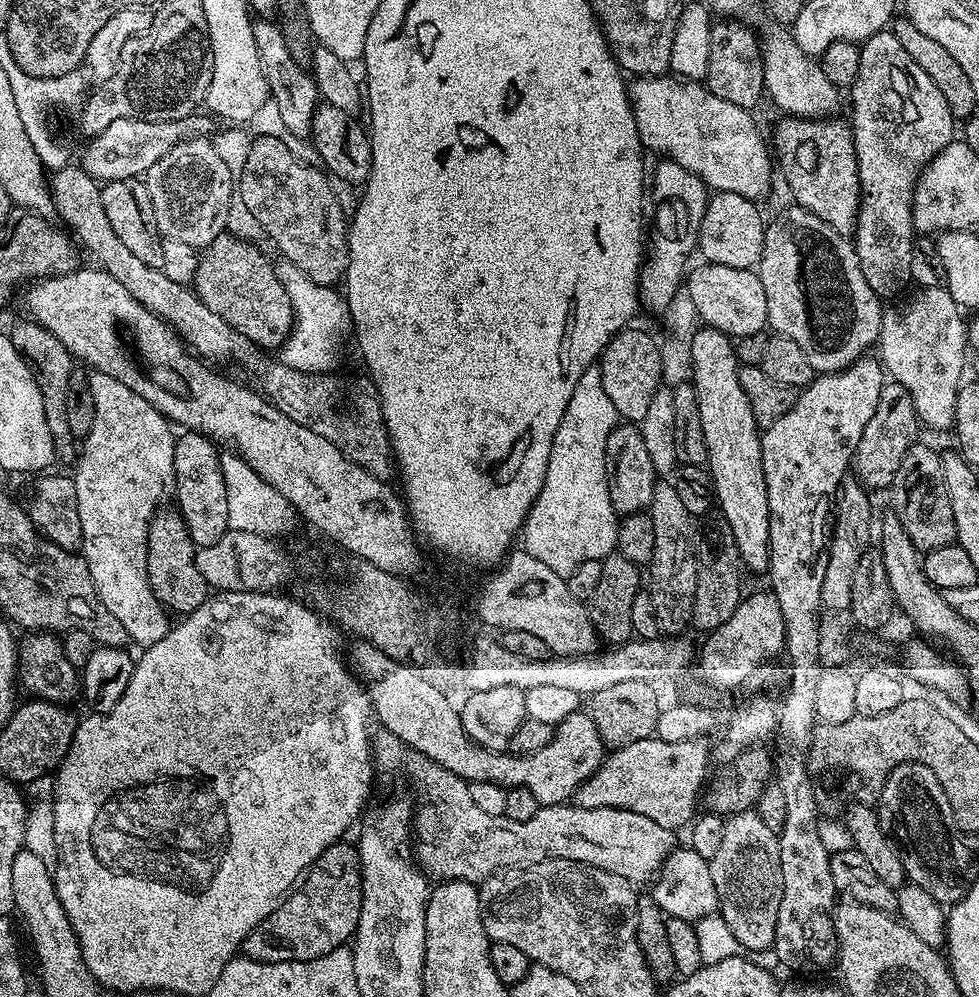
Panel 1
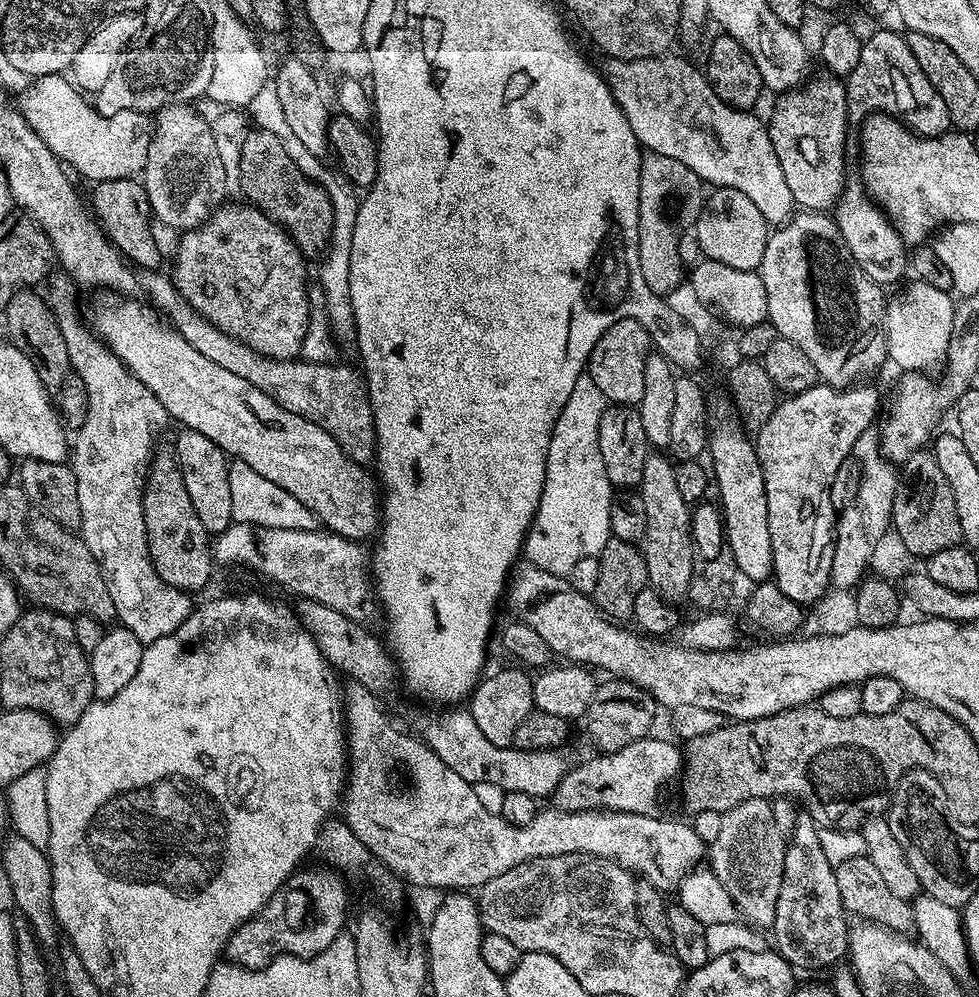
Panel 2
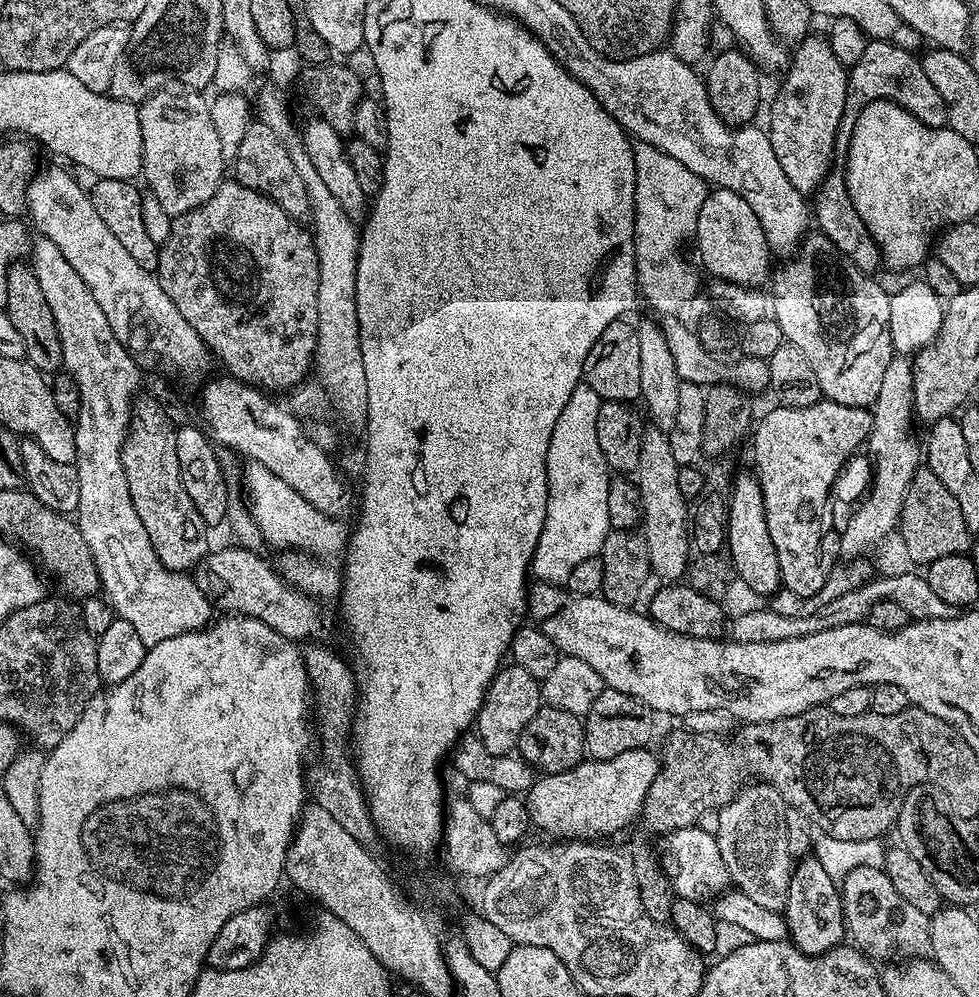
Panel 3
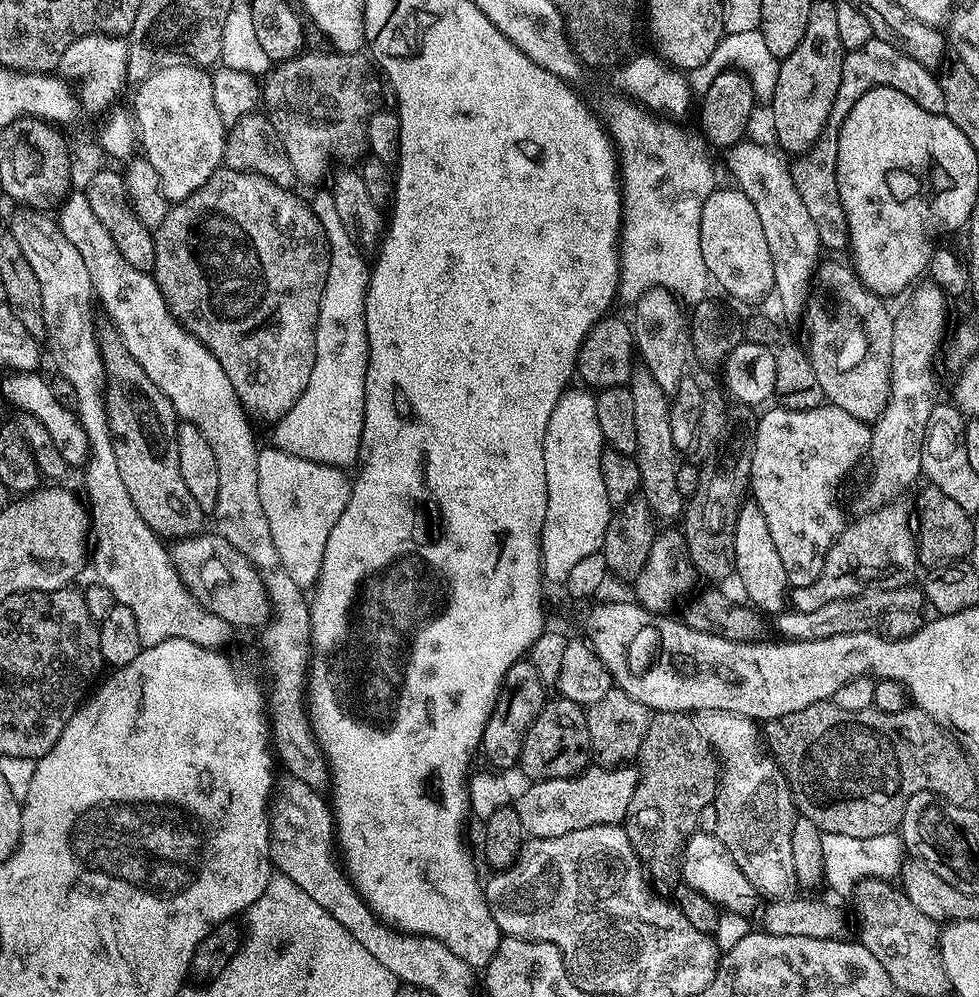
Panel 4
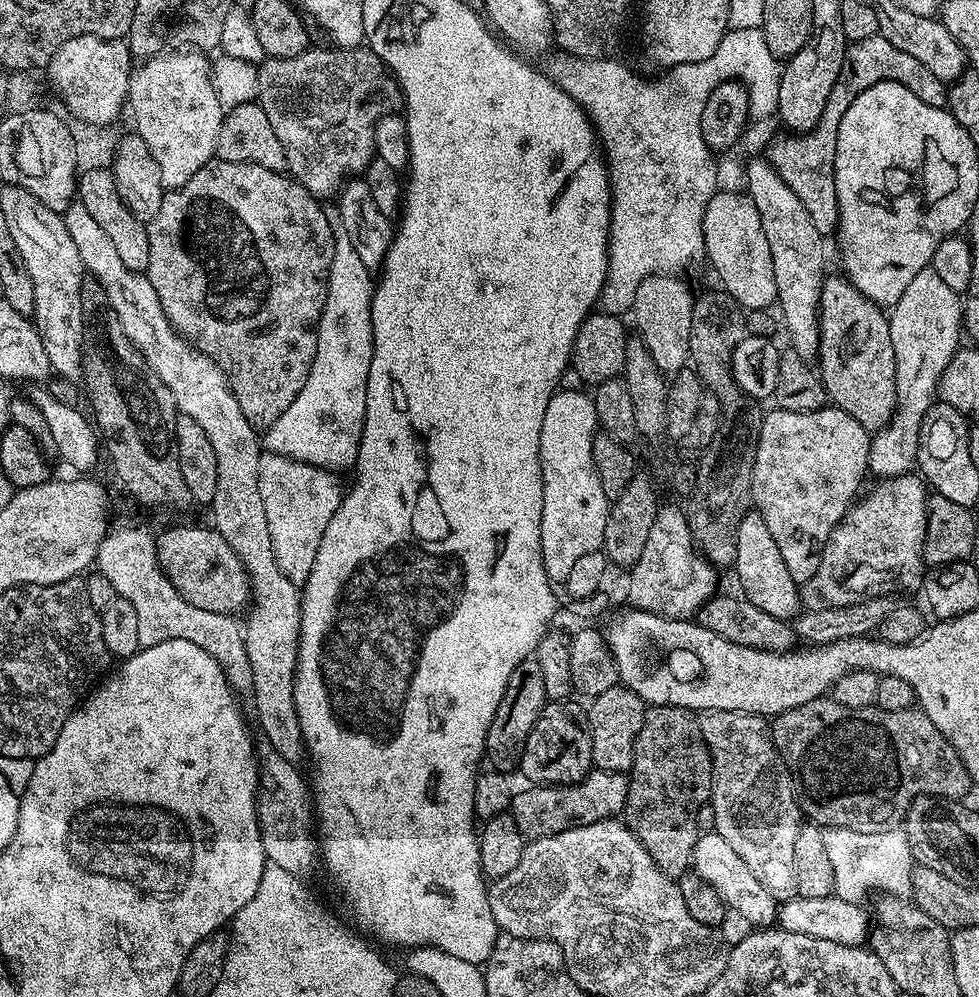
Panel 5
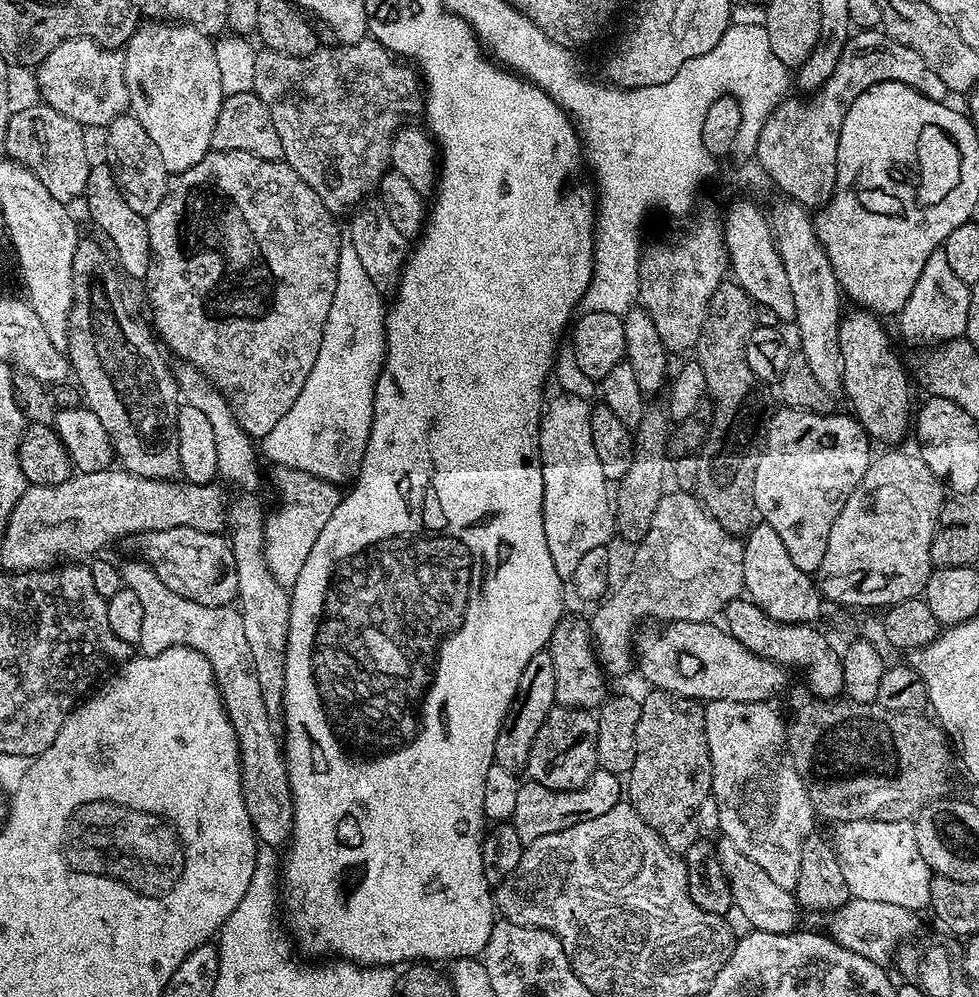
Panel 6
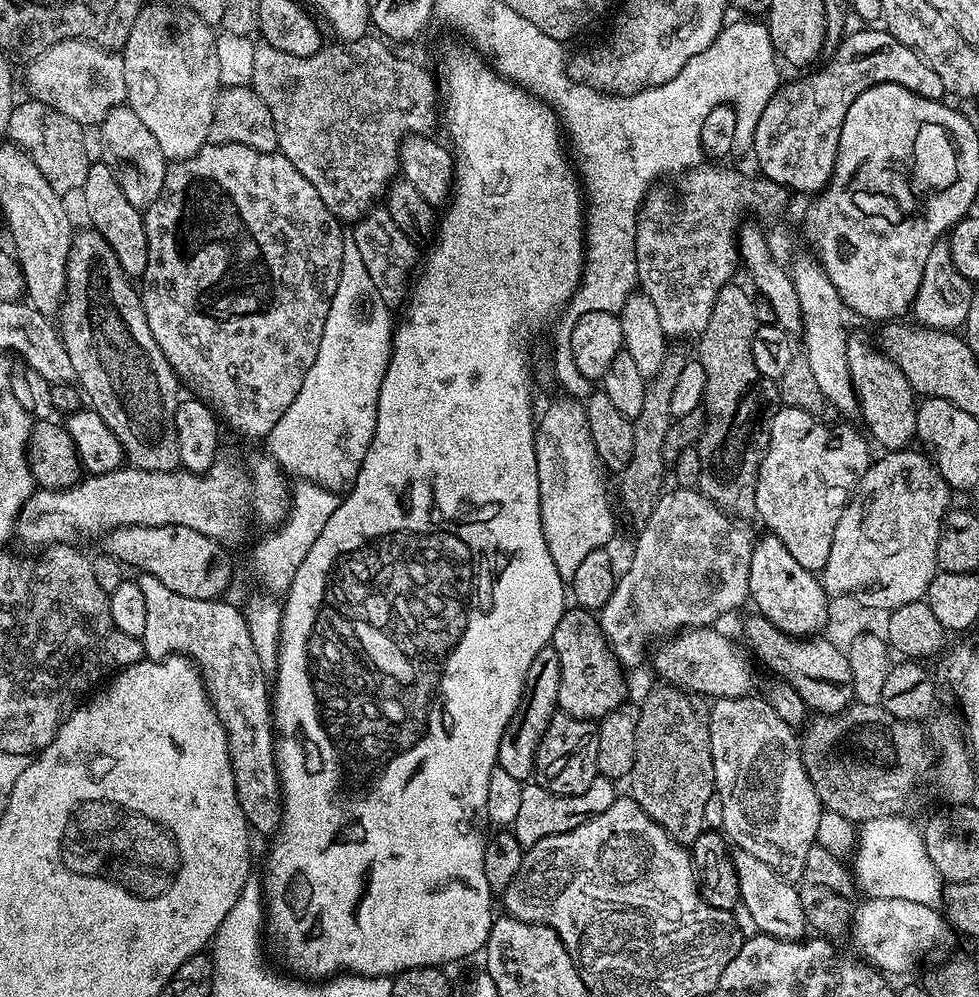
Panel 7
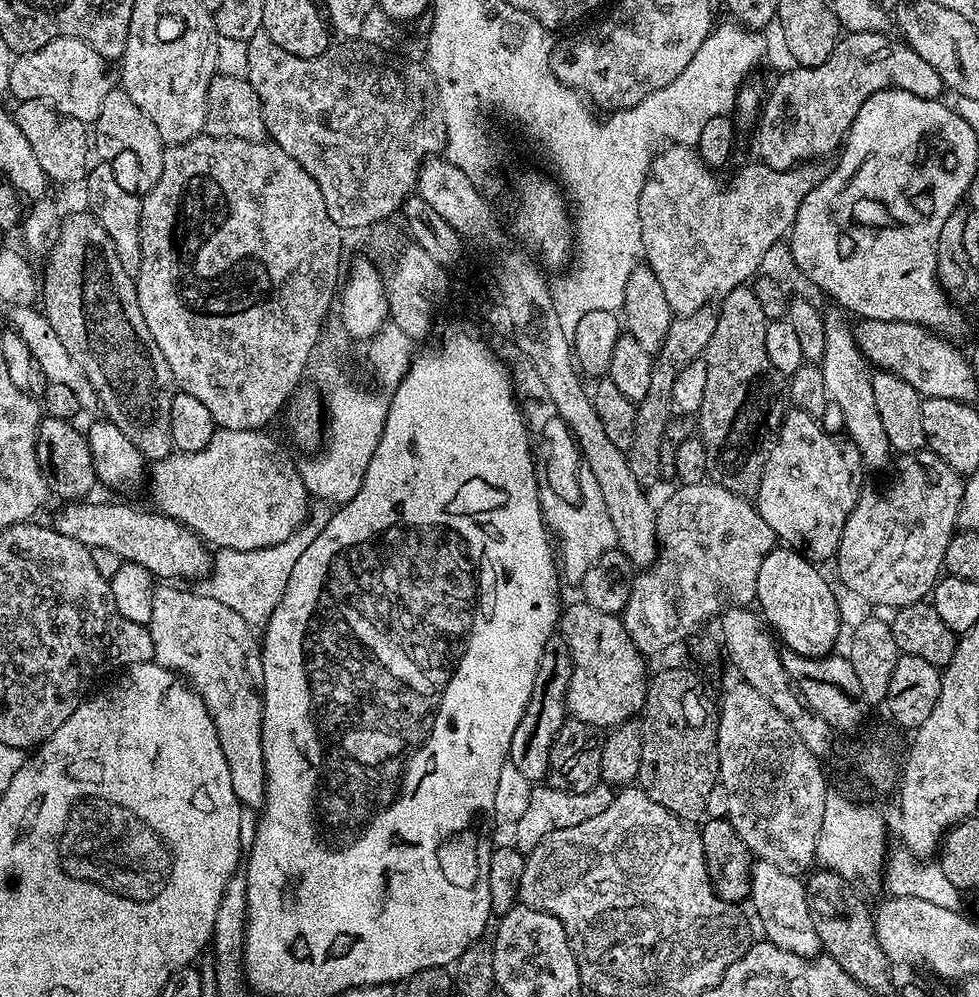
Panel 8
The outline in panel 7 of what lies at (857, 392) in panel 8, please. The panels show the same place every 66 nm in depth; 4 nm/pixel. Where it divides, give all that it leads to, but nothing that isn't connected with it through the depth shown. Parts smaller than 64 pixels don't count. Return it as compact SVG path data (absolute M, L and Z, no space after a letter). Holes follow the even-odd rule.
M811 255L808 256L802 257L801 260L793 259L790 264L791 278L794 289L798 292L804 322L802 352L807 356L810 370L817 380L819 388L822 389L822 394L826 394L829 405L833 409L836 407L844 416L853 415L855 417L858 412L858 397L852 385L850 366L848 365L850 329L844 325L844 316L847 317L849 311L842 302L838 290L834 290L834 284L824 273L824 268L815 262Z

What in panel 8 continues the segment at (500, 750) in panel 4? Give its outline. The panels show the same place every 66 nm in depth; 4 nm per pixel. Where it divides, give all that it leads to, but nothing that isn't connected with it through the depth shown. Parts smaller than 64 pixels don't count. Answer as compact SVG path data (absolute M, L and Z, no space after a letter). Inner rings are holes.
M552 635L542 646L542 658L538 658L538 670L534 678L534 690L530 690L530 698L526 702L526 710L522 714L522 722L518 722L518 730L514 730L514 738L510 738L508 760L518 766L527 780L540 782L548 775L550 750L554 746L554 738L563 726L568 711L568 687L572 673L570 650L564 637Z

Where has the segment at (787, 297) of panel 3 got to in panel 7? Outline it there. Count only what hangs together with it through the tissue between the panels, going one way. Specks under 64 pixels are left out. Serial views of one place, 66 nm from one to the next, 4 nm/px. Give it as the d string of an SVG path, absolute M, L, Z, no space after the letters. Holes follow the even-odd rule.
M856 334L848 337L848 365L852 385L858 397L858 412L864 415L864 424L868 427L867 435L881 444L881 449L898 452L909 447L908 443L916 440L917 393L912 391L906 374L886 358L879 347L859 340Z

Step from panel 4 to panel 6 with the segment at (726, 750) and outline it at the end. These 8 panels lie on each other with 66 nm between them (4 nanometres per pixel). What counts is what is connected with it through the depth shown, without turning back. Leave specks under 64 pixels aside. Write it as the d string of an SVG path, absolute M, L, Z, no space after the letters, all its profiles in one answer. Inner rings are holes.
M709 700L704 704L706 746L710 750L712 767L711 796L718 802L718 822L723 839L742 850L750 862L758 862L778 886L792 890L798 882L802 846L814 832L818 817L810 802L804 779L792 761L788 747L786 720L772 709L771 703L726 702Z

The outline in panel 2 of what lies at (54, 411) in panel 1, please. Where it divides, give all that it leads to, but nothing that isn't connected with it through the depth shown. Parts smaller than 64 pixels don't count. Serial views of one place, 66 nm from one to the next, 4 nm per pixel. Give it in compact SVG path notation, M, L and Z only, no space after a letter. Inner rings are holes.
M21 290L10 298L2 320L8 327L7 339L34 362L34 370L38 370L38 378L42 378L42 386L46 386L49 393L56 393L66 379L66 374L72 371L70 353L66 351L66 338L62 338L62 330L56 321L56 315L43 295L36 290Z

